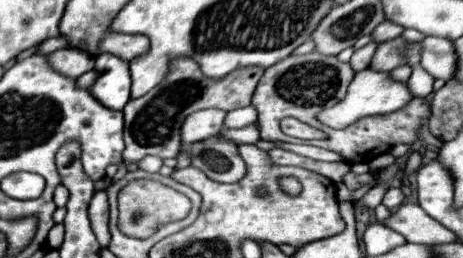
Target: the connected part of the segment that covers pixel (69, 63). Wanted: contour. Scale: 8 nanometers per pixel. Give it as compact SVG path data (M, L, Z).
M72 48L56 50L56 52L48 54L46 60L48 60L48 64L50 64L52 70L56 70L60 74L66 74L68 78L78 78L84 72L88 72L88 70L94 68L94 58L90 58L84 52L72 50Z

